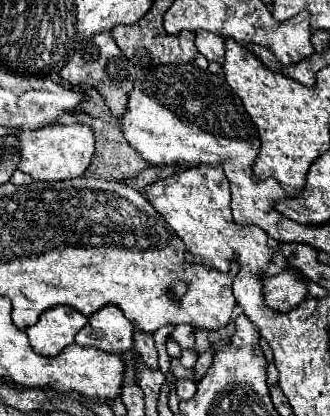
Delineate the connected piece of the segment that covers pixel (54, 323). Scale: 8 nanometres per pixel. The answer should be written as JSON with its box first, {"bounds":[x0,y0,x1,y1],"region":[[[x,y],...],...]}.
{"bounds":[26,306,88,356],"region":[[[54,306],[44,312],[34,326],[26,328],[30,346],[42,356],[58,356],[68,344],[74,342],[74,336],[84,326],[88,318],[78,310],[68,306]]]}

